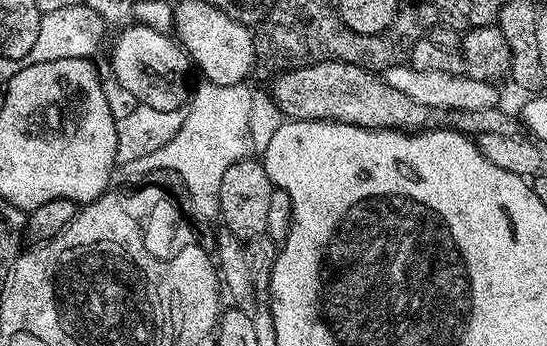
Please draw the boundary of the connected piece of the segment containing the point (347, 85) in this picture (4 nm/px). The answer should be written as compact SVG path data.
M338 59L312 63L306 67L292 67L289 71L280 72L272 83L273 99L278 109L290 120L330 119L333 123L350 123L356 127L383 127L412 132L424 129L452 129L462 133L510 130L510 116L496 106L455 111L447 107L419 105L419 101L411 101L407 93L391 89L391 85L387 85L378 72L341 63Z

